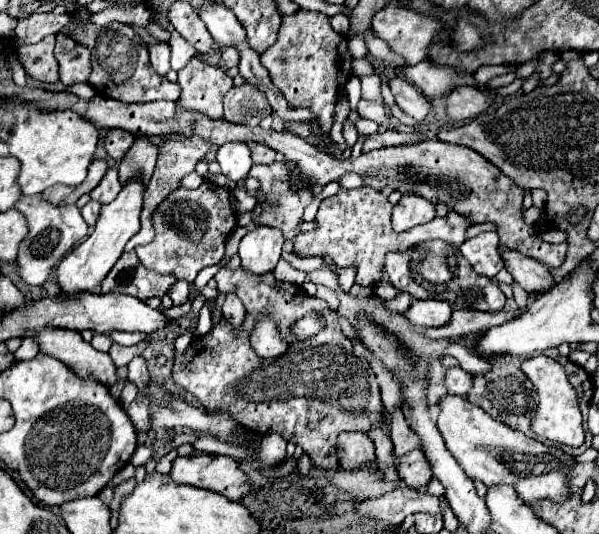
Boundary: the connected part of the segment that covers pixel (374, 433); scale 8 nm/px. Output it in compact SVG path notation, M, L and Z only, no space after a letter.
M373 427L368 432L368 435L375 444L375 454L379 468L383 470L385 477L389 481L398 481L399 477L395 473L395 467L393 466L393 460L391 458L393 445L389 435L380 427Z

